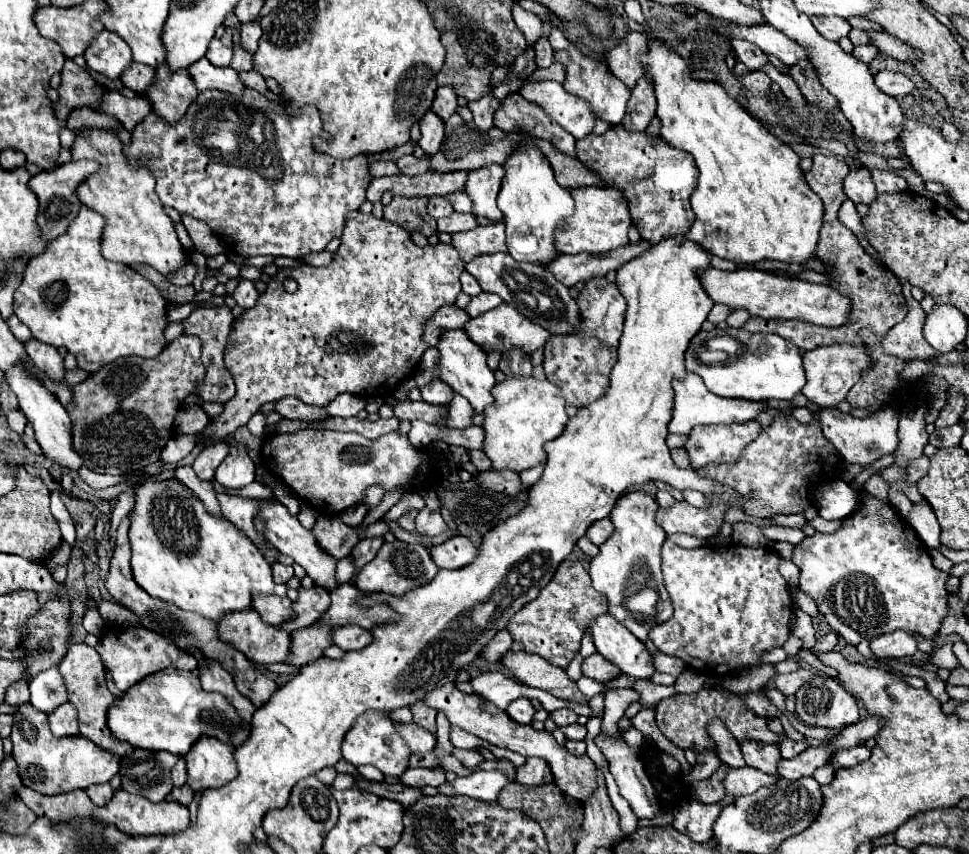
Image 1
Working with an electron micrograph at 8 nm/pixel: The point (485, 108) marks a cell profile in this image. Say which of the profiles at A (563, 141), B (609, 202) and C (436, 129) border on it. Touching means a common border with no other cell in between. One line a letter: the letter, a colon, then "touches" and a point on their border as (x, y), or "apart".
A: touches (494, 114)
B: apart
C: apart

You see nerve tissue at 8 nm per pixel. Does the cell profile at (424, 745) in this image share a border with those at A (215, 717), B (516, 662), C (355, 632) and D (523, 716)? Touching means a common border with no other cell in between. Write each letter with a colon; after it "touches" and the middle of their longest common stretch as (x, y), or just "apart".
A: apart
B: apart
C: apart
D: apart

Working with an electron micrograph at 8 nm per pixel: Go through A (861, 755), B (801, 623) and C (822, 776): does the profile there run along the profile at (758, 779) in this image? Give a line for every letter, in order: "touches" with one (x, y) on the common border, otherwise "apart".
A: apart
B: apart
C: apart

